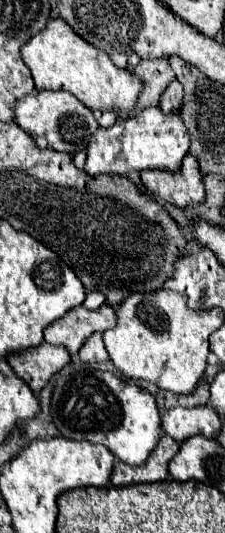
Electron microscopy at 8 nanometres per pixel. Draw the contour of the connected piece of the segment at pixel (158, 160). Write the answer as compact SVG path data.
M150 106L140 114L130 114L120 118L110 128L98 128L92 134L86 148L86 164L84 170L92 176L96 174L118 174L124 176L132 170L160 168L176 172L180 168L182 158L188 154L190 138L188 130L180 118L180 114L164 114L158 106Z

